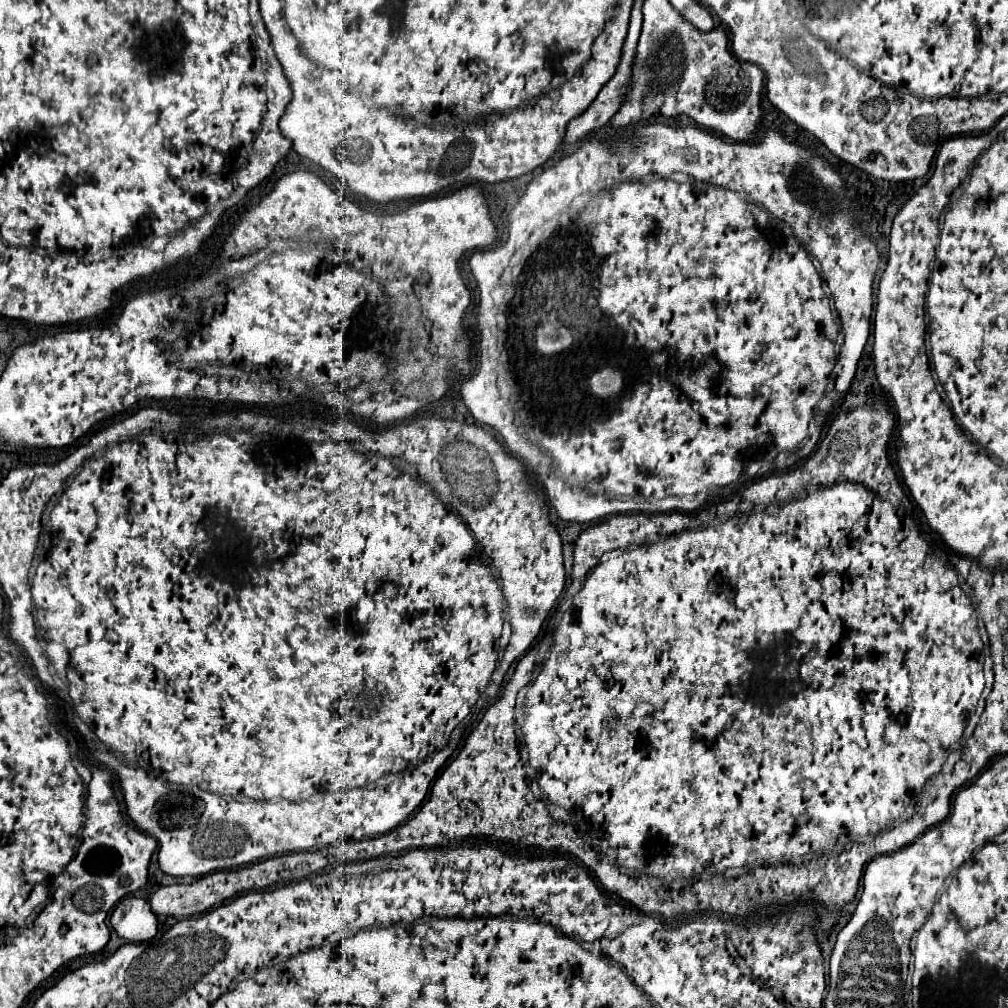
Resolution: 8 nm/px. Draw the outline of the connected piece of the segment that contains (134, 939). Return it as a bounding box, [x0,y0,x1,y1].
[112,896,158,944]

